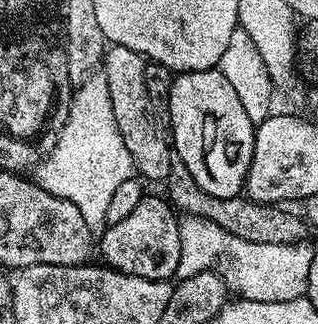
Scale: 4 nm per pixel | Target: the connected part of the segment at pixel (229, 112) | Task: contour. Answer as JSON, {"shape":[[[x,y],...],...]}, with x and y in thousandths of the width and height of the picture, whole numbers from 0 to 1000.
{"shape":[[[657,210],[626,222],[579,222],[550,231],[544,244],[547,262],[535,272],[528,380],[541,457],[557,491],[579,500],[591,537],[604,537],[604,549],[616,549],[616,574],[629,574],[629,586],[642,586],[642,599],[667,599],[679,611],[730,611],[764,602],[780,512],[792,512],[805,383],[767,340],[767,324],[755,315],[742,278],[686,210]]]}

